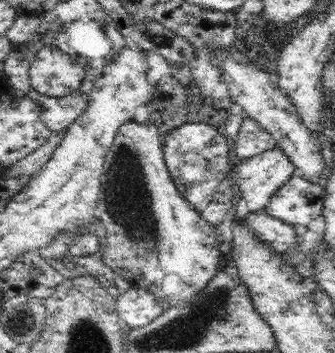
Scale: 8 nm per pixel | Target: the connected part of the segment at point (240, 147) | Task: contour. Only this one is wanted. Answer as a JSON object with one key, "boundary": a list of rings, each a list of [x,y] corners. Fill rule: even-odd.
{"boundary":[[[246,117],[239,129],[235,142],[235,151],[238,158],[247,160],[263,151],[274,149],[276,141],[252,118]]]}

